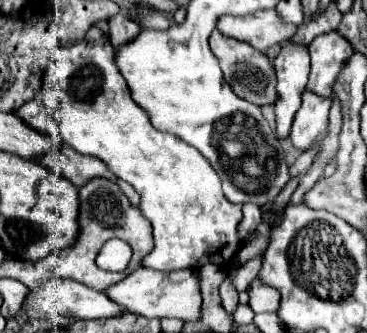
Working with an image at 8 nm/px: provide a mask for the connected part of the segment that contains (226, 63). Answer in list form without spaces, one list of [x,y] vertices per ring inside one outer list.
[[[219,31],[211,33],[209,47],[211,47],[213,55],[219,59],[223,77],[231,85],[235,95],[243,97],[245,101],[251,101],[253,105],[265,105],[265,103],[275,101],[275,71],[269,65],[267,55],[263,51],[257,51],[243,41],[235,41],[231,37],[225,37]]]

